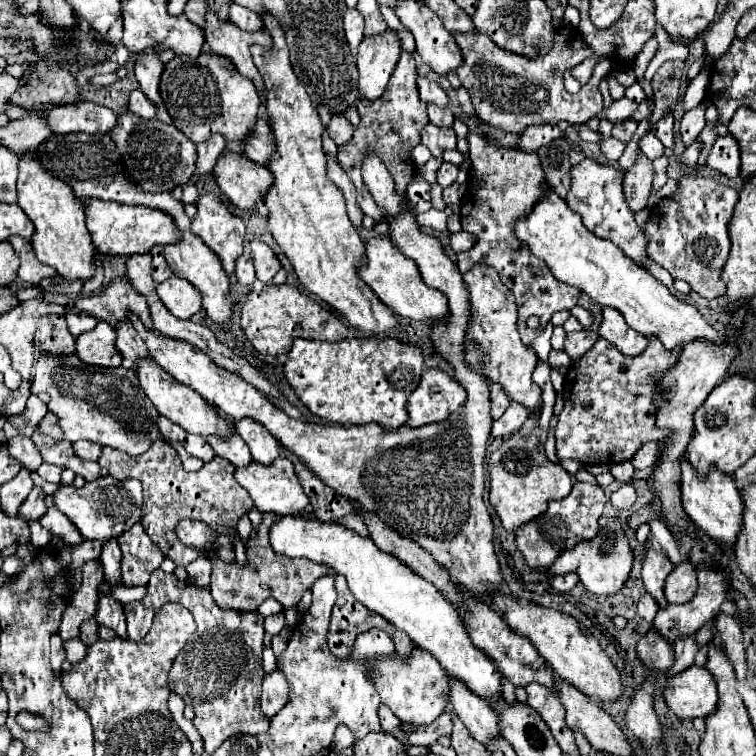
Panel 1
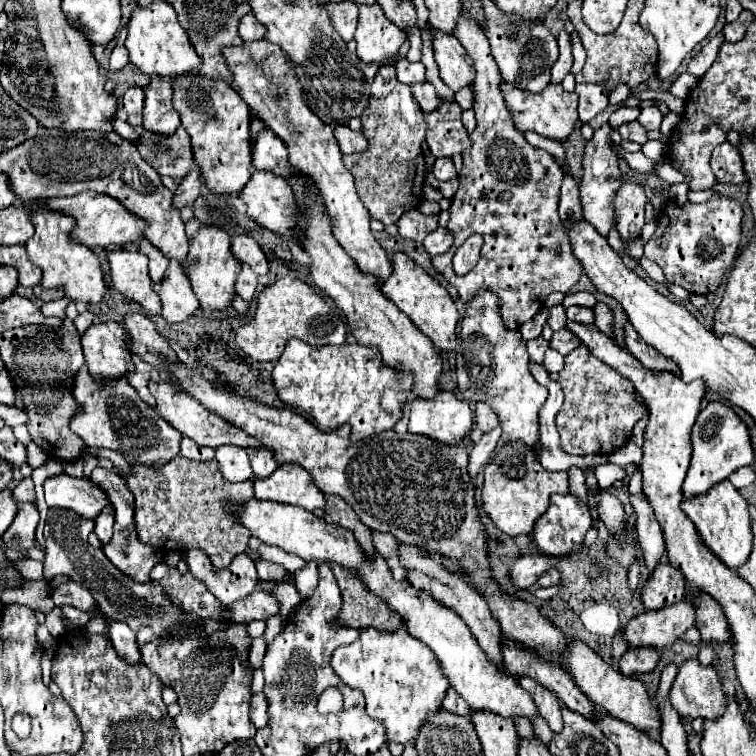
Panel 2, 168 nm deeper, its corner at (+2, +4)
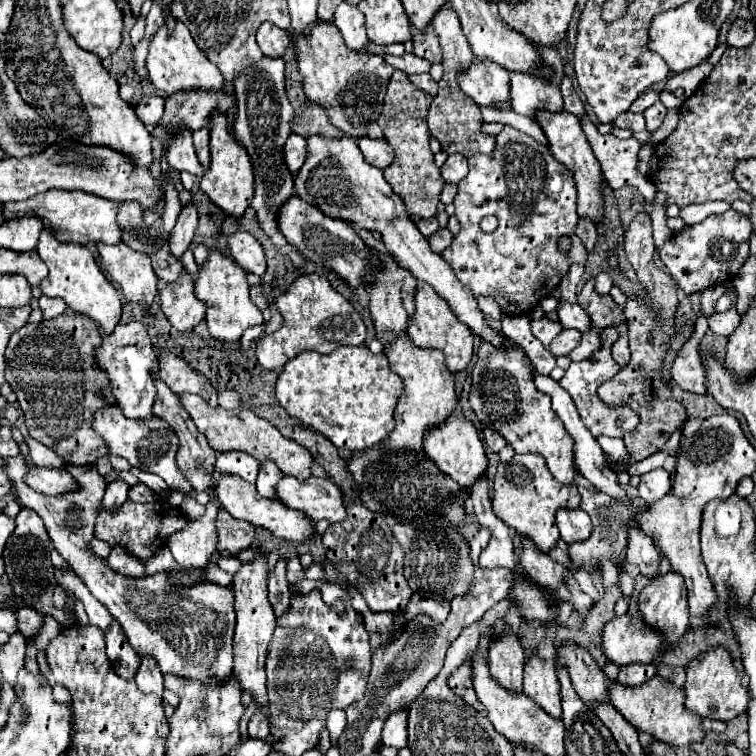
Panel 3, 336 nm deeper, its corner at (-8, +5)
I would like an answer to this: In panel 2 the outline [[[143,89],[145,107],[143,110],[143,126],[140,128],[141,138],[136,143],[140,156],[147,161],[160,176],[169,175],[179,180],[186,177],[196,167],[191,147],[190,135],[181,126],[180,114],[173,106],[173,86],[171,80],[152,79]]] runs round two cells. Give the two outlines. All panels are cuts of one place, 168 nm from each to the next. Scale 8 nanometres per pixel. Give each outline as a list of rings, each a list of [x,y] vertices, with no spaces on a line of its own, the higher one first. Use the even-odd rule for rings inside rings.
[[[154,78],[149,83],[143,89],[145,107],[142,128],[150,135],[172,136],[181,126],[180,114],[172,102],[172,82]]]
[[[179,126],[172,136],[155,136],[140,128],[141,138],[136,143],[140,156],[160,176],[169,175],[179,180],[196,167],[190,135],[184,126]]]

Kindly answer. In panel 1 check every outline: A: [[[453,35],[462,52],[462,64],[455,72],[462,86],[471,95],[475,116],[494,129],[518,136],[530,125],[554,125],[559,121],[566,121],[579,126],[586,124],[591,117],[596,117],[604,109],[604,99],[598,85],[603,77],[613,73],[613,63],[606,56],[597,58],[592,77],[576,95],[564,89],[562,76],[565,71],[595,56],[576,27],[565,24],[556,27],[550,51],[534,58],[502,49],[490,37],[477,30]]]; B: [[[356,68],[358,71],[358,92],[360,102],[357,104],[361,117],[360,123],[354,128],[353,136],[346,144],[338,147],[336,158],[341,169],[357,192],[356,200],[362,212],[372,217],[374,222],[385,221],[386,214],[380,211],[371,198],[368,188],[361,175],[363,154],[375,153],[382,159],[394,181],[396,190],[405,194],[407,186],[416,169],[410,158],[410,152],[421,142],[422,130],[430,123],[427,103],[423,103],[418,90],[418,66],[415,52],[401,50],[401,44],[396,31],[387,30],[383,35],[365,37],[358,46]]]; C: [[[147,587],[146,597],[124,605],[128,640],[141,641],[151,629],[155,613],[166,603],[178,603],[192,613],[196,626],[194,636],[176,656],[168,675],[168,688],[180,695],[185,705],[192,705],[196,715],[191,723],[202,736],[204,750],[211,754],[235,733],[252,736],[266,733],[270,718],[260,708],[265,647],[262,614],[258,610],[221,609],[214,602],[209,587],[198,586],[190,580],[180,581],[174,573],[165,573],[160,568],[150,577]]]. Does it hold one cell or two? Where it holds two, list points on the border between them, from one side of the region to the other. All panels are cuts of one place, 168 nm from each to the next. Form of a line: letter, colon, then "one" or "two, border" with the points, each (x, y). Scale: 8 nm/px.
A: one
B: two, border (401, 50), (398, 53), (398, 60), (383, 93), (376, 100), (361, 100)
C: one

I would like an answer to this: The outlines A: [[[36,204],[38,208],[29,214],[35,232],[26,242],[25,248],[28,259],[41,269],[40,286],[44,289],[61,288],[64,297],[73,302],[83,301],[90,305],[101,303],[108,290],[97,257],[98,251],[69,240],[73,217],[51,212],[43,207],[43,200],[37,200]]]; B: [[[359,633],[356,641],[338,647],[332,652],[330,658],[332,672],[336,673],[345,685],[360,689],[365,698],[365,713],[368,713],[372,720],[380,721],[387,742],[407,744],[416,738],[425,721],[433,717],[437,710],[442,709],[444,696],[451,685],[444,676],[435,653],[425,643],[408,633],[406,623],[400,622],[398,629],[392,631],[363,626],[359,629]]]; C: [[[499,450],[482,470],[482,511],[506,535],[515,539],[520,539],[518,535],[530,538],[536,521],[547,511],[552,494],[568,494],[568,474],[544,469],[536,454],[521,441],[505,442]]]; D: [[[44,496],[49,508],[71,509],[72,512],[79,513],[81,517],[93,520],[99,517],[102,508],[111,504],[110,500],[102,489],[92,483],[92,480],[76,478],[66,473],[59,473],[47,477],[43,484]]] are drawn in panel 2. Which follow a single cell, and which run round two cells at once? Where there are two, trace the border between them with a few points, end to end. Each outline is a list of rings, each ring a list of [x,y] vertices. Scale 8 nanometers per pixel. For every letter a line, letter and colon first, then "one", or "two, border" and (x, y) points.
A: one
B: one
C: one
D: one

